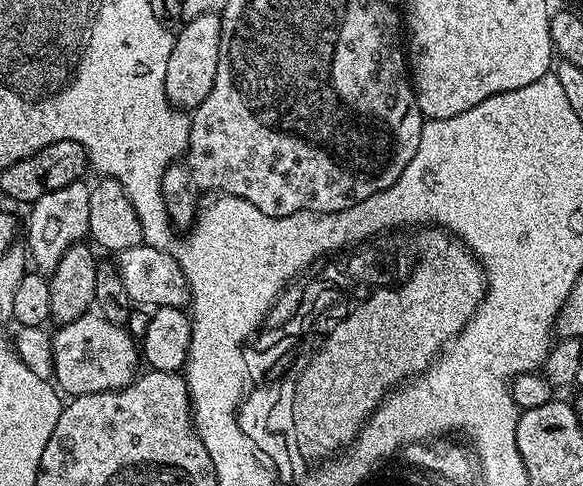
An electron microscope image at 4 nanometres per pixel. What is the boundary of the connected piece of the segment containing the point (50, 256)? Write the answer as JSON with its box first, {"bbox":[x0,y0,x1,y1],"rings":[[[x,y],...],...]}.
{"bbox":[25,181,91,273],"rings":[[[80,181],[65,185],[65,189],[53,189],[53,193],[45,193],[45,197],[30,204],[25,246],[36,272],[50,273],[57,261],[61,261],[61,253],[65,253],[65,249],[88,238],[91,187],[85,184]]]}

